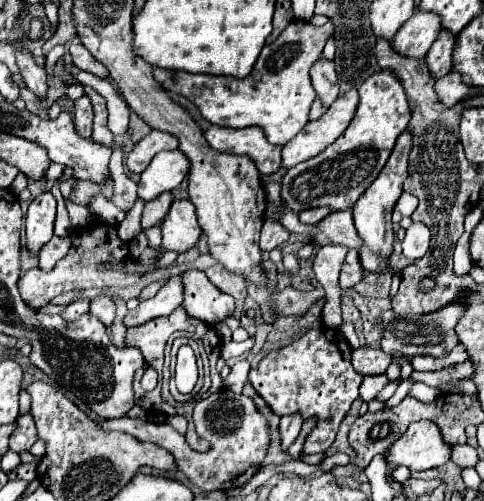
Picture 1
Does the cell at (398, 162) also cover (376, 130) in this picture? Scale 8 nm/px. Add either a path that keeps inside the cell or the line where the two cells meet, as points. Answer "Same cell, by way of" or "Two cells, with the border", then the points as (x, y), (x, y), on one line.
Two cells, with the border (352, 209), (358, 198), (364, 194), (368, 186), (380, 175), (382, 168), (386, 165), (394, 149), (396, 140), (407, 129)

